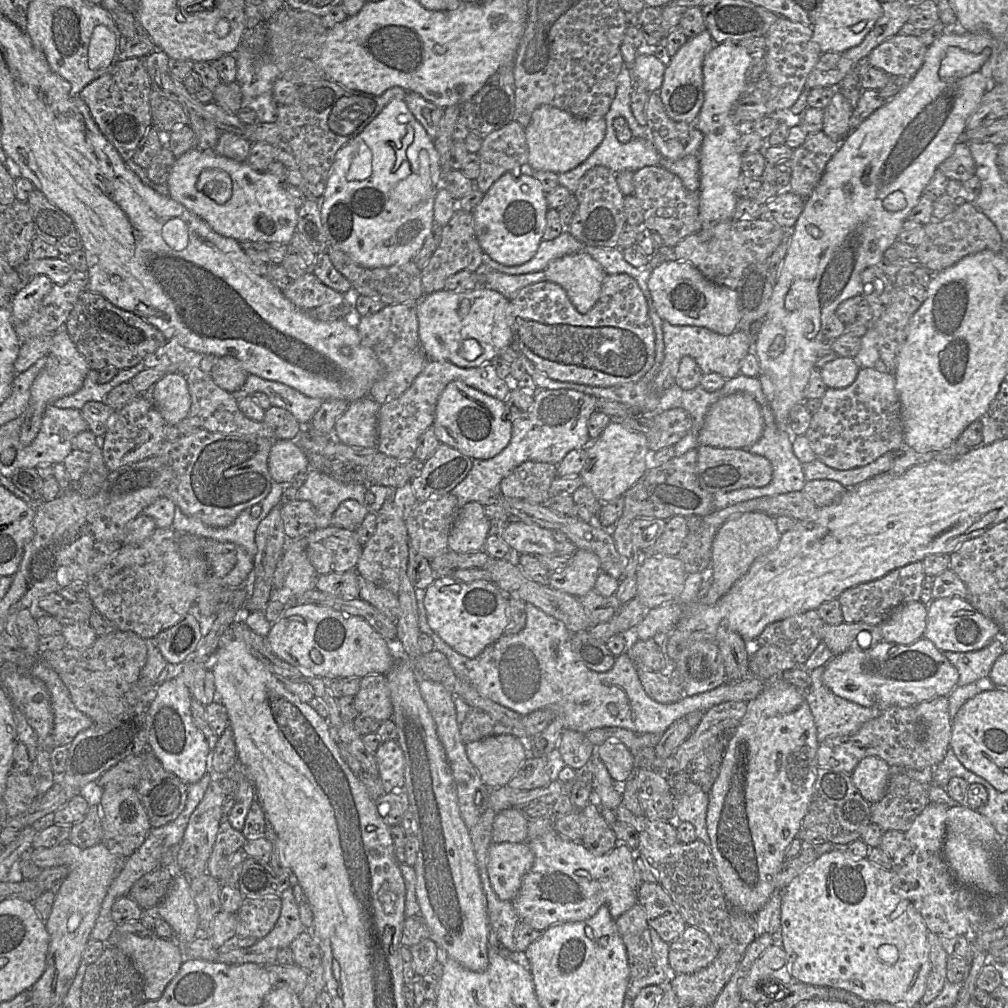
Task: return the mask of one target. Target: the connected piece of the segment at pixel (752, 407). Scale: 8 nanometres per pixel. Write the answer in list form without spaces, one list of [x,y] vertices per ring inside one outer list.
[[[738,392],[723,397],[709,408],[697,440],[699,445],[716,448],[748,449],[762,437],[763,430],[764,419],[760,405],[751,394]]]

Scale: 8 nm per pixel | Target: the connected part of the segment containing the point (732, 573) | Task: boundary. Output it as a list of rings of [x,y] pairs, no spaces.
[[[746,512],[724,523],[713,541],[711,559],[713,584],[704,596],[698,597],[697,595],[696,604],[713,605],[716,603],[759,557],[777,547],[780,536],[775,517],[762,512]]]

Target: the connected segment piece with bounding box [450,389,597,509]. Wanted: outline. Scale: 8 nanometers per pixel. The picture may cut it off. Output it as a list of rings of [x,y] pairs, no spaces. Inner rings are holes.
[[[571,389],[538,390],[526,416],[512,423],[509,444],[499,454],[490,459],[473,459],[472,468],[467,476],[450,491],[457,498],[459,509],[468,502],[475,501],[484,506],[492,497],[500,497],[501,481],[526,461],[558,465],[571,450],[586,448],[591,443],[587,423],[591,414],[596,411],[596,402],[597,398]]]

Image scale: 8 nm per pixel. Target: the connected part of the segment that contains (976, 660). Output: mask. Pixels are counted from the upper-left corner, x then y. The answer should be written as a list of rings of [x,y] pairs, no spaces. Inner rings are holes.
[[[1003,638],[992,639],[979,650],[967,652],[942,651],[943,655],[958,670],[958,686],[964,686],[988,676],[995,660],[1004,652]]]

